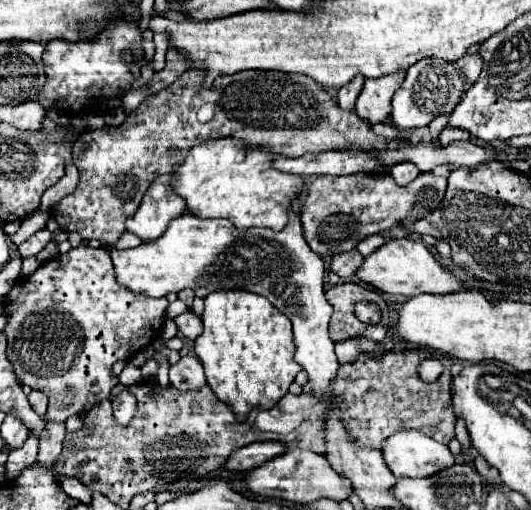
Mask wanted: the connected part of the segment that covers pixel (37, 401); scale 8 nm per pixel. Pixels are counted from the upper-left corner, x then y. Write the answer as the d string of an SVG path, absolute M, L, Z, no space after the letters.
M32 391L32 393L28 395L28 401L30 401L32 409L34 409L40 417L46 415L46 409L48 409L48 397L46 397L44 393L40 393L40 391Z

